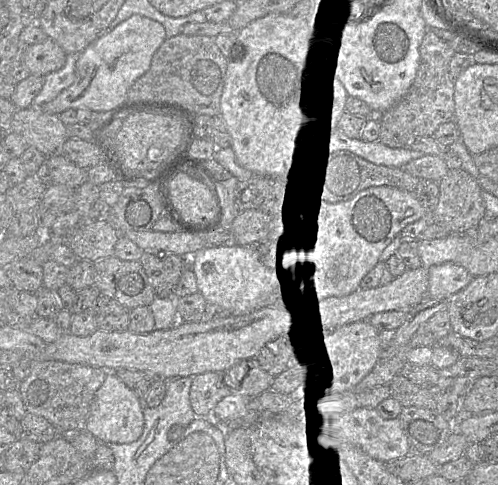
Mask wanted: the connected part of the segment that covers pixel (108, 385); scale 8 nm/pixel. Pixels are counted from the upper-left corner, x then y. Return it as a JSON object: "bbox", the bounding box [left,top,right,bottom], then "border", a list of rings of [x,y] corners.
{"bbox":[86,372,144,444],"border":[[[108,372],[90,407],[86,431],[104,444],[137,441],[144,430],[143,401],[114,372]]]}

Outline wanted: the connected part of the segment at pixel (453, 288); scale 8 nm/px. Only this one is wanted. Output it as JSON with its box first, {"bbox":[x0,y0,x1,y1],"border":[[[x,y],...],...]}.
{"bbox":[426,263,473,299],"border":[[[444,263],[427,269],[428,293],[426,297],[449,299],[452,295],[464,289],[473,276],[460,265]]]}

